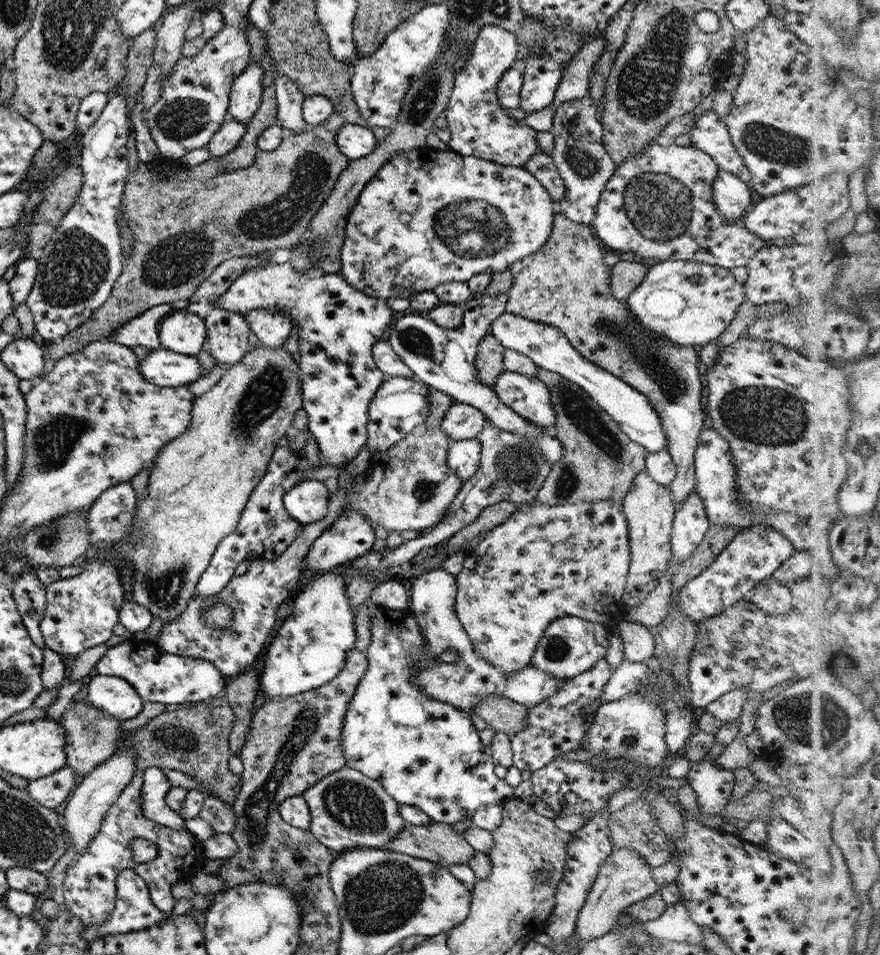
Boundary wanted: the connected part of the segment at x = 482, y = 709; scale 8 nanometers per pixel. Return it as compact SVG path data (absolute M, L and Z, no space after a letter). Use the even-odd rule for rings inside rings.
M498 694L486 696L474 706L473 714L482 718L487 728L493 732L505 733L509 738L527 729L528 708Z

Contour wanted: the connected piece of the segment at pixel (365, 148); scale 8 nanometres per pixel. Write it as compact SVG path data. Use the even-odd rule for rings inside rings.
M345 123L337 130L335 145L348 161L358 160L375 149L375 138L367 127Z

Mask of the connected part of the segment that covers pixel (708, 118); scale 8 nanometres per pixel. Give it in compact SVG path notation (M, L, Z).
M712 111L695 115L695 124L689 130L691 146L709 155L719 169L730 172L741 182L750 182L750 172L729 142L723 119Z

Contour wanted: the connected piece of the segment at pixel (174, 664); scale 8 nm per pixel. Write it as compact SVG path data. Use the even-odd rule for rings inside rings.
M125 640L107 648L92 673L121 678L128 682L142 702L161 702L168 707L184 706L217 696L230 683L211 663L163 652L154 642Z

